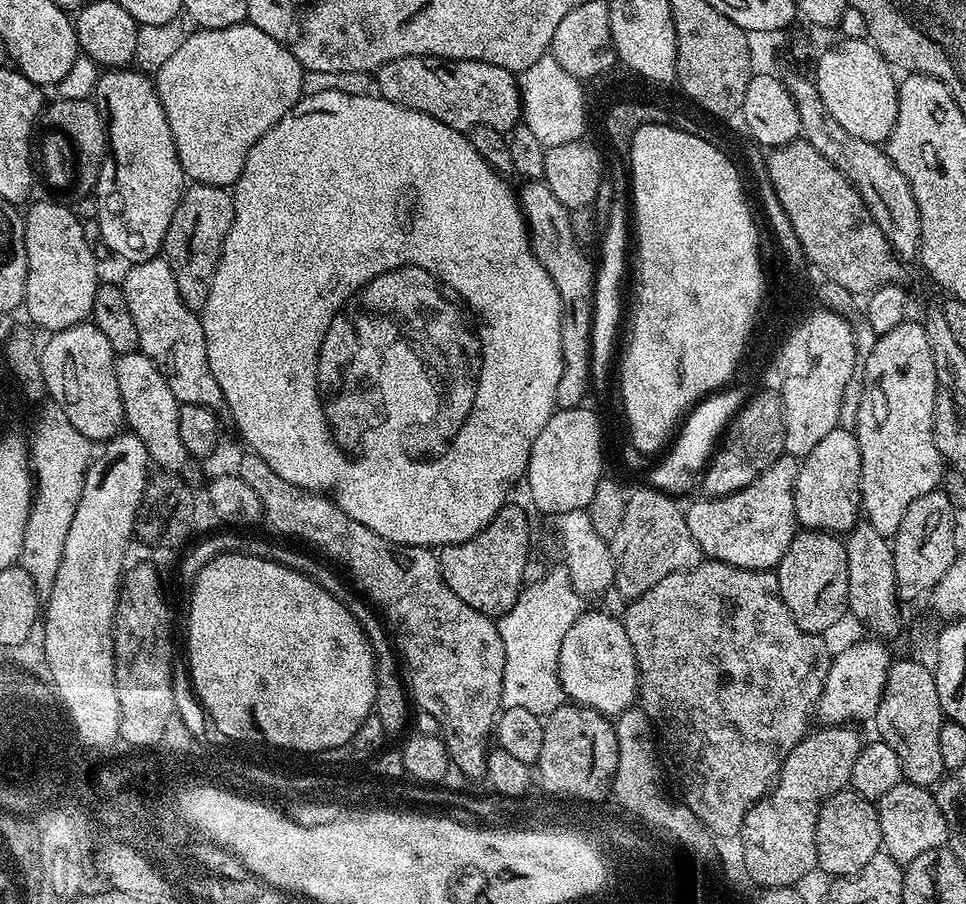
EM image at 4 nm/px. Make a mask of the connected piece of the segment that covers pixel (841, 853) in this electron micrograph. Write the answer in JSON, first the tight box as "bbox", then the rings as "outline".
{"bbox":[814,790,882,878],"outline":[[[851,790],[836,792],[825,800],[814,826],[816,868],[824,871],[828,878],[853,876],[874,854],[882,851],[882,842],[877,805]]]}

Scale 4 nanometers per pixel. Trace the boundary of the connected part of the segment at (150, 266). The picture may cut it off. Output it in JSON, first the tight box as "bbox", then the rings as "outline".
{"bbox":[122,258,224,409],"outline":[[[163,258],[136,262],[129,268],[132,269],[122,279],[122,287],[134,326],[138,326],[139,351],[145,352],[156,363],[174,398],[181,404],[223,409],[224,395],[206,358],[206,334],[202,330],[202,322],[199,315],[191,312],[186,302],[182,302],[178,282],[174,282],[174,270],[170,270]]]}

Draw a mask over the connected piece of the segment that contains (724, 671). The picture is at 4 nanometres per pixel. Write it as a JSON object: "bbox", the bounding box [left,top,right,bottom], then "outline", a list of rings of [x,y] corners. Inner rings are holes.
{"bbox":[622,559,830,837],"outline":[[[709,559],[690,570],[666,574],[666,578],[662,578],[662,582],[657,582],[655,586],[650,586],[646,594],[627,601],[622,619],[626,638],[630,638],[630,646],[634,650],[636,668],[640,671],[638,704],[655,725],[666,756],[668,751],[668,756],[672,759],[672,768],[676,771],[676,780],[680,783],[681,794],[684,795],[680,795],[682,803],[693,811],[713,837],[739,837],[746,814],[760,799],[768,795],[769,788],[780,775],[780,767],[784,764],[780,761],[780,756],[786,759],[784,752],[789,755],[790,750],[794,750],[794,746],[798,746],[798,742],[804,739],[809,731],[808,715],[813,715],[819,702],[830,663],[830,651],[828,652],[827,646],[824,645],[825,637],[814,632],[803,632],[797,626],[790,610],[786,610],[782,602],[775,571],[746,570]]]}

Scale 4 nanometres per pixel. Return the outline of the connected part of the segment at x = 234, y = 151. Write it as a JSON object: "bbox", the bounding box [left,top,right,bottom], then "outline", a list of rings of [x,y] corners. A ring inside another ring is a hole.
{"bbox":[154,24,306,188],"outline":[[[253,24],[200,28],[190,34],[190,38],[178,46],[177,52],[154,72],[156,93],[166,110],[185,177],[198,184],[219,188],[235,185],[254,142],[258,142],[262,134],[269,132],[300,101],[305,91],[304,76],[306,70],[298,58]]]}

